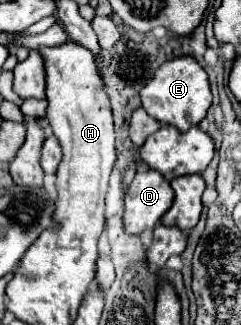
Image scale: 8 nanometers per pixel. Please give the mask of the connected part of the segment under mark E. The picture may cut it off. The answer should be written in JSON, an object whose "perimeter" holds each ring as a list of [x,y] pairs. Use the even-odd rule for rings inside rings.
{"perimeter":[[[173,57],[165,61],[157,73],[145,83],[145,89],[141,89],[141,101],[143,109],[157,119],[161,125],[171,125],[177,131],[187,131],[193,125],[199,125],[209,107],[211,107],[211,89],[205,69],[193,59],[193,57]]]}

